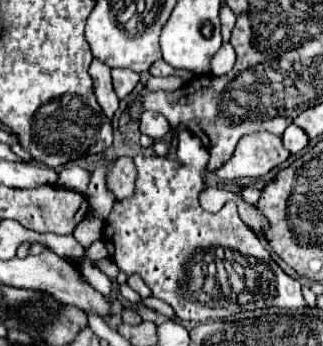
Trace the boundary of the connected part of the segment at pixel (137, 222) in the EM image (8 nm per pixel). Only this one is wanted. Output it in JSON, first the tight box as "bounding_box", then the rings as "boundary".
{"bounding_box":[104,130,306,322],"boundary":[[[188,130],[178,134],[178,158],[180,162],[170,158],[162,160],[158,156],[134,156],[138,170],[136,196],[118,200],[104,224],[104,244],[116,266],[126,276],[138,274],[148,284],[154,298],[168,302],[180,320],[204,322],[208,320],[208,310],[212,308],[200,302],[200,276],[196,276],[194,256],[208,250],[208,244],[218,246],[212,248],[216,254],[224,254],[224,250],[238,250],[242,256],[264,260],[274,272],[274,294],[268,296],[266,306],[286,310],[306,308],[300,282],[290,278],[270,258],[258,236],[240,220],[234,202],[226,202],[216,214],[210,214],[200,206],[198,196],[206,190],[204,172],[210,156],[202,142]]]}

